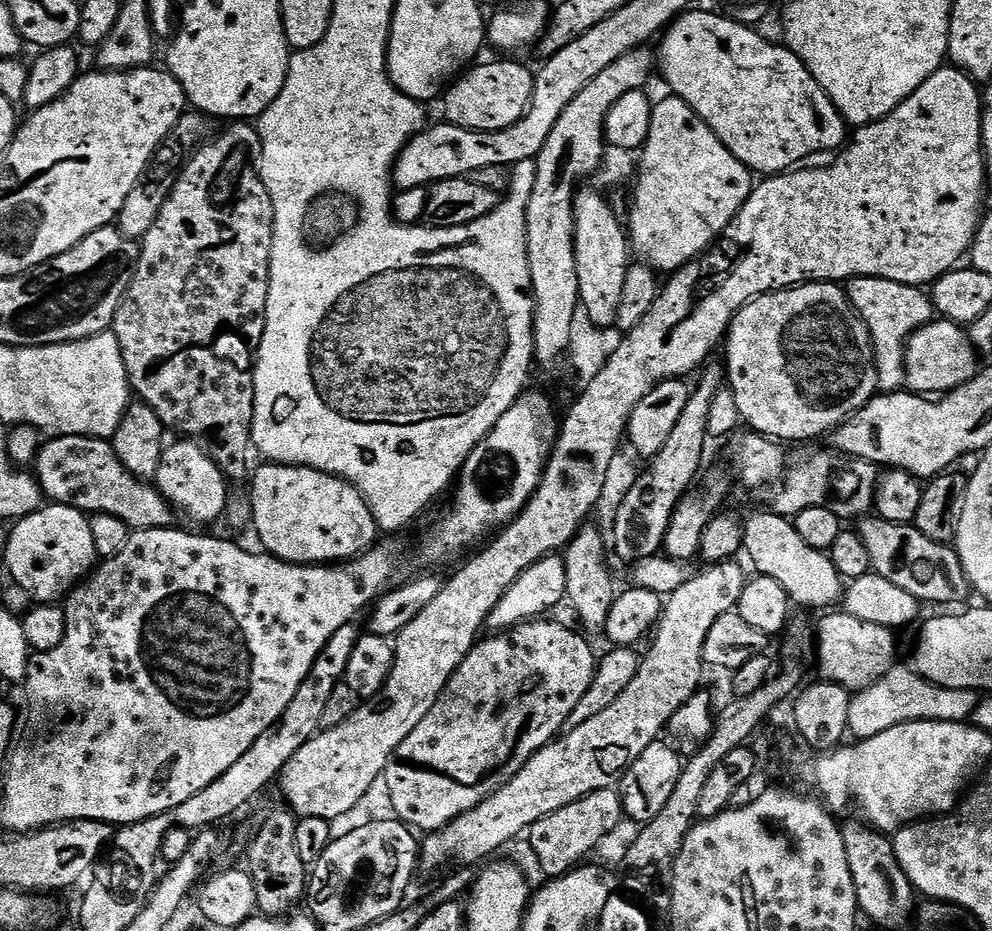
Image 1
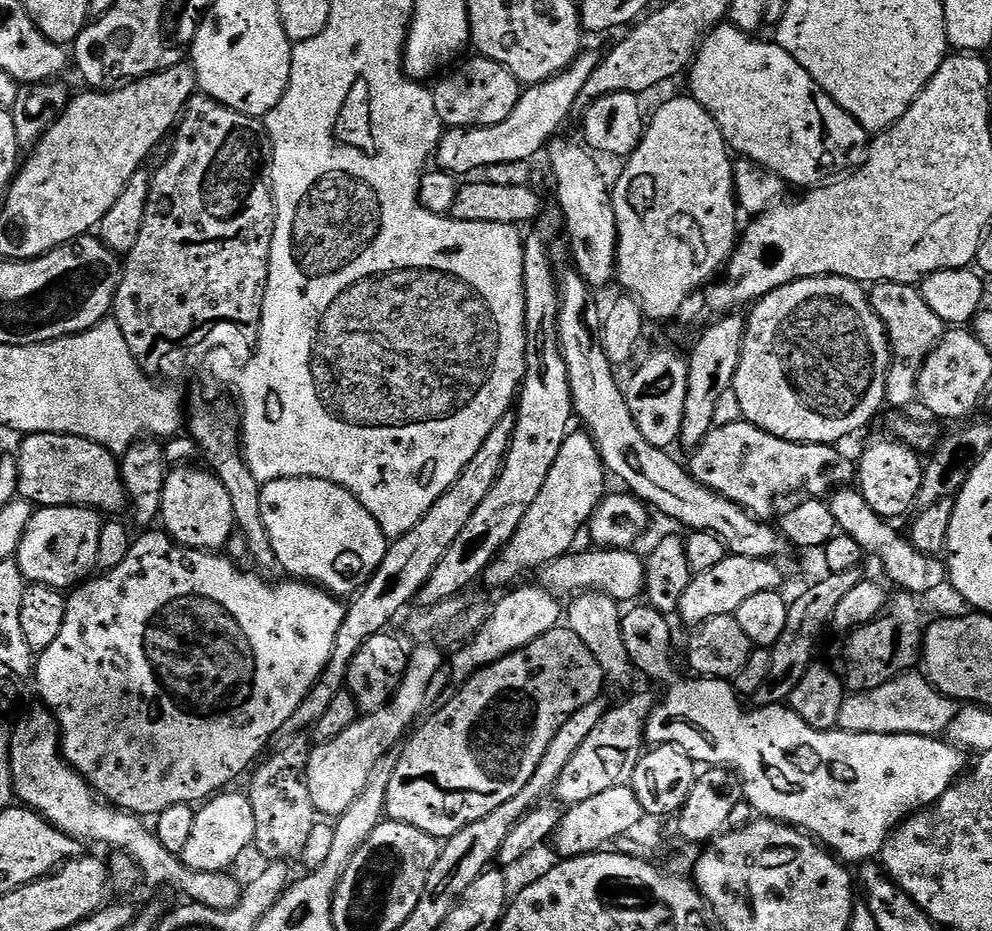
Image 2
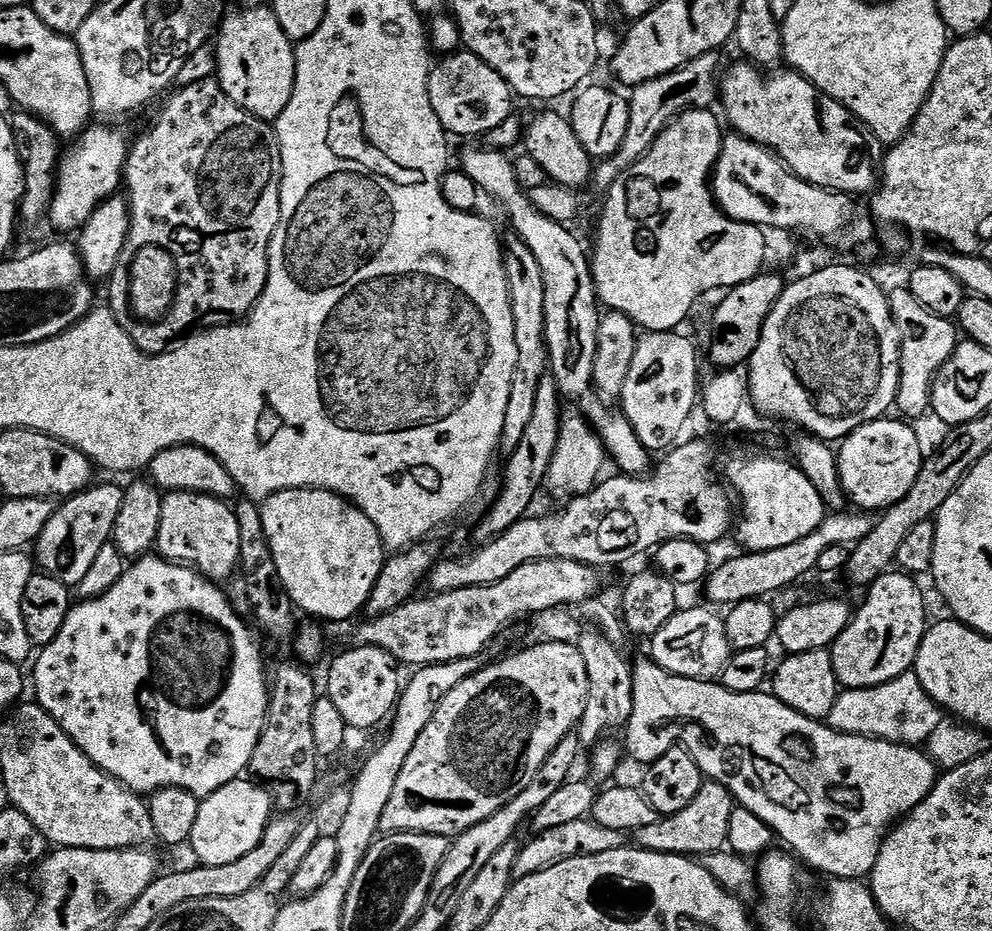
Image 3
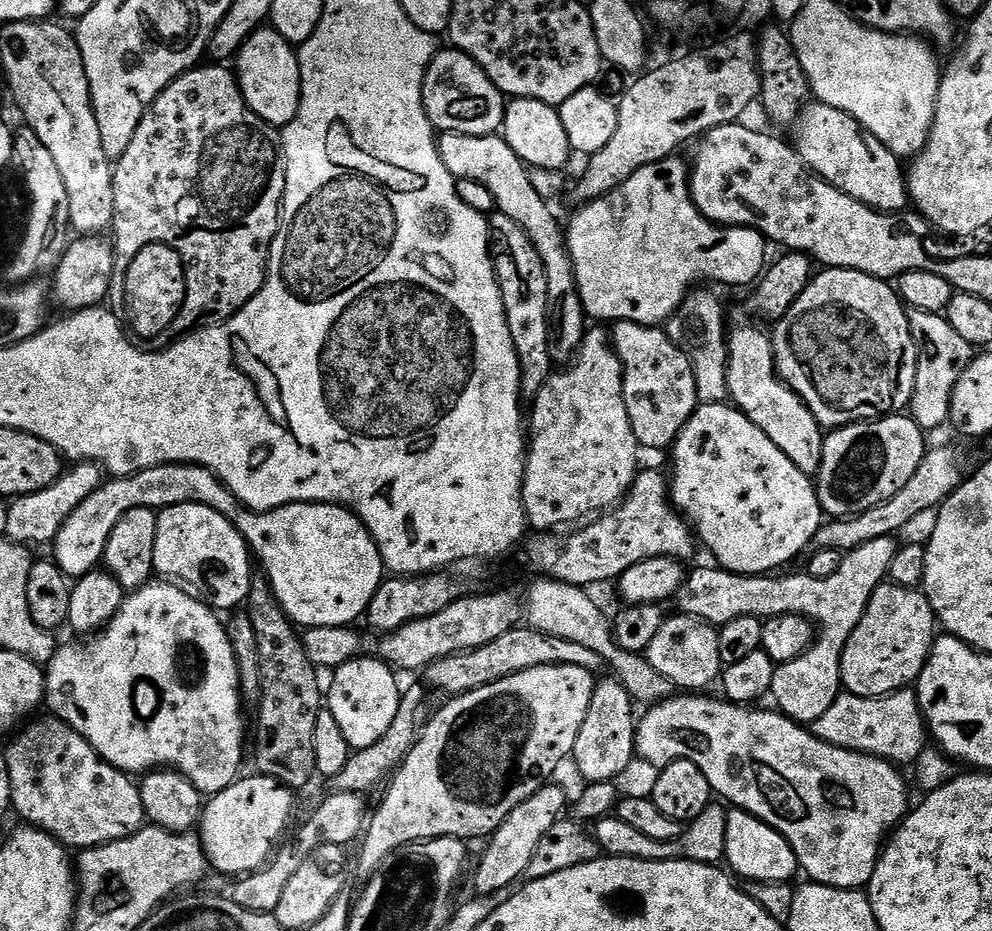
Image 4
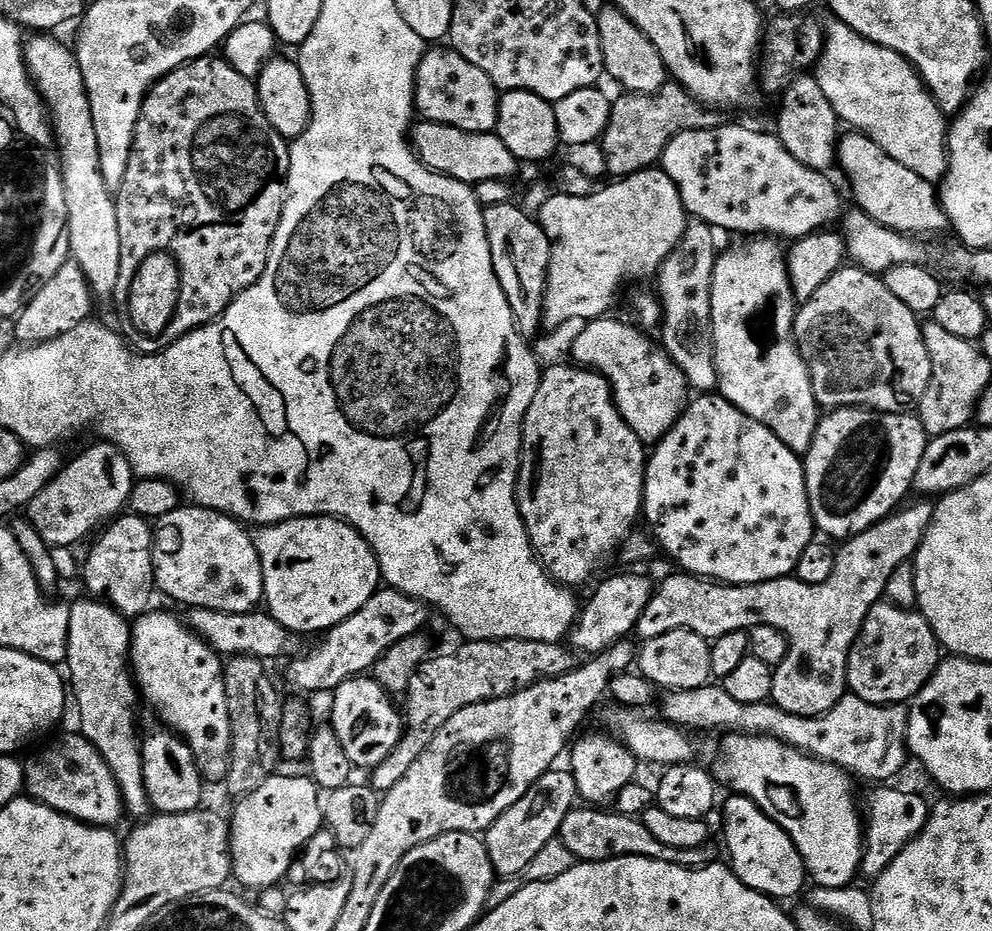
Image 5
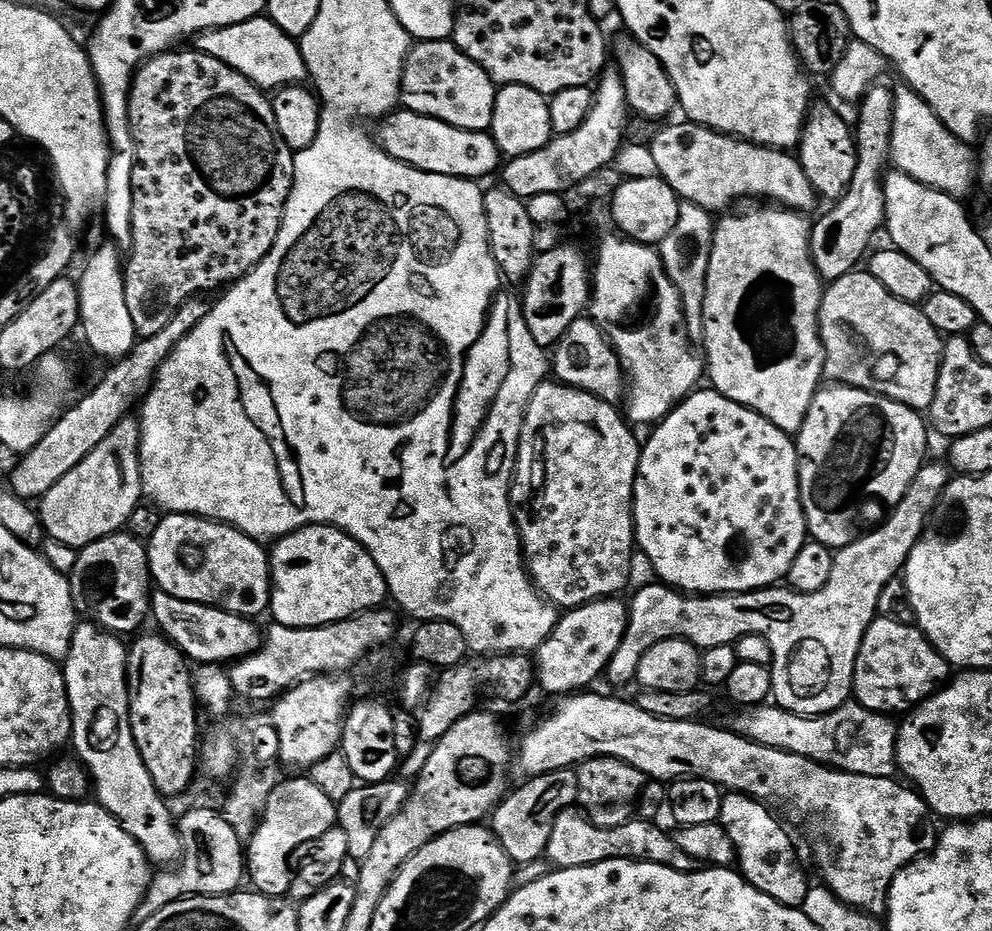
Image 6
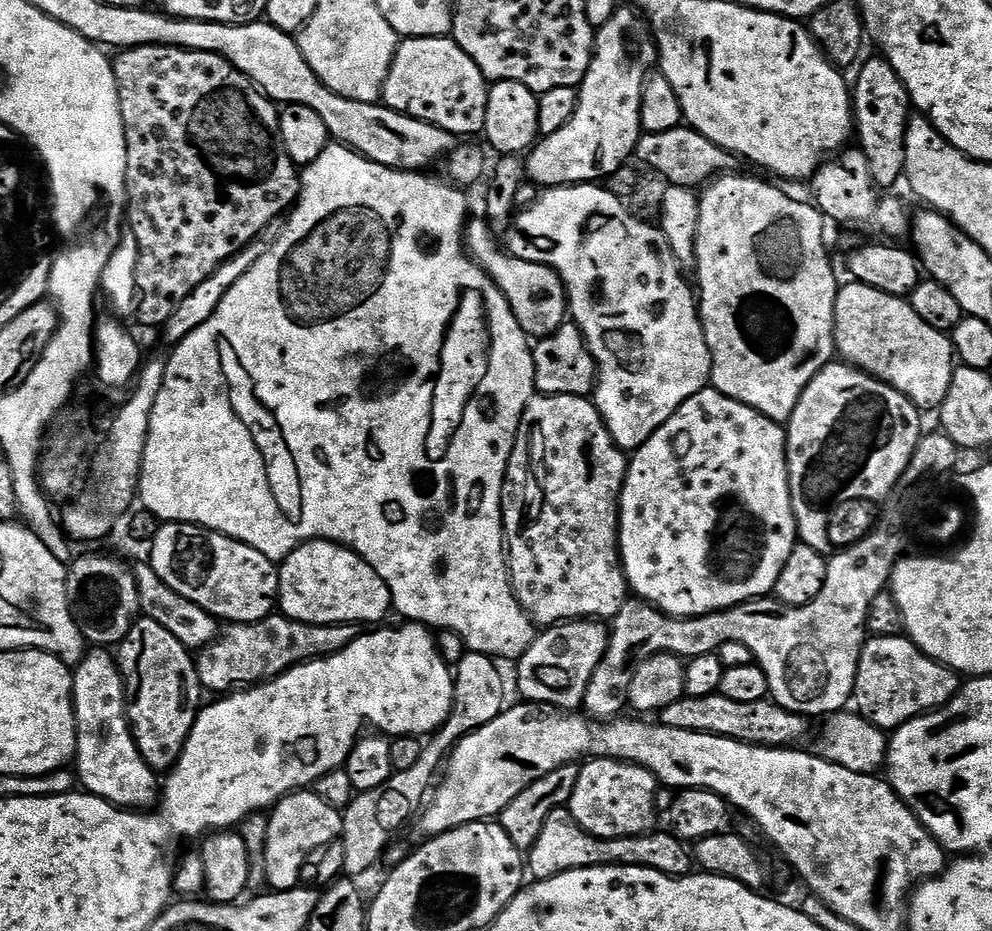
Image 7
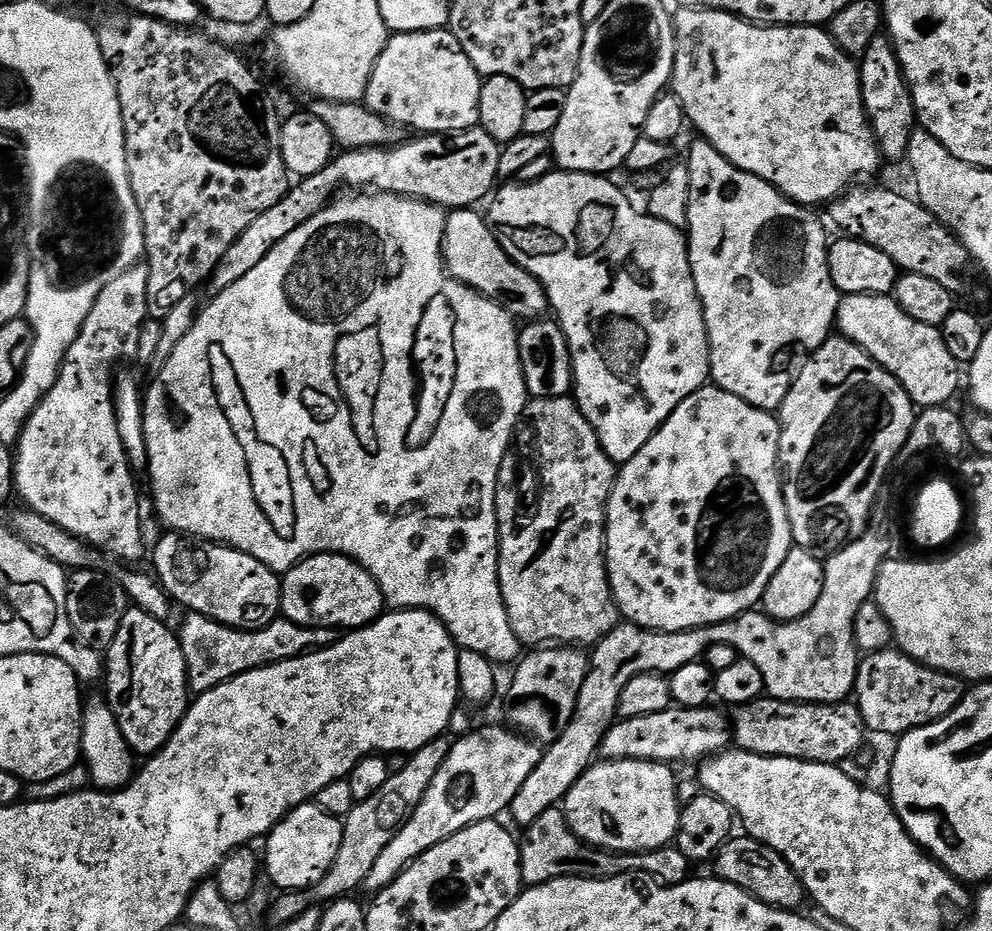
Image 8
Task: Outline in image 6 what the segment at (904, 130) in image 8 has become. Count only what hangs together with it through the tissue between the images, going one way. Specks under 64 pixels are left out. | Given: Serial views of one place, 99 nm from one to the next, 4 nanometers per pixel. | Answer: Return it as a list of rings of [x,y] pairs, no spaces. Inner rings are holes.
[[[880,82],[873,84],[868,93],[858,102],[857,108],[860,109],[856,112],[856,124],[854,120],[856,137],[854,178],[844,197],[835,201],[829,207],[832,209],[817,224],[813,223],[808,233],[812,261],[818,270],[821,281],[824,282],[837,280],[846,274],[857,271],[873,247],[871,244],[872,239],[876,236],[876,231],[879,228],[881,231],[885,227],[884,178],[892,154],[896,98],[891,87],[883,88],[882,85],[883,83]]]

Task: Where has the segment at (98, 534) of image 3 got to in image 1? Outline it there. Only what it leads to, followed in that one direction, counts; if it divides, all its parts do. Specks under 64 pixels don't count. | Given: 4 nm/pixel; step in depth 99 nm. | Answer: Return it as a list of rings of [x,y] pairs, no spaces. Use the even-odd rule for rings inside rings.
[[[49,503],[15,521],[2,552],[9,578],[37,605],[63,601],[98,563],[89,517],[68,504]]]

